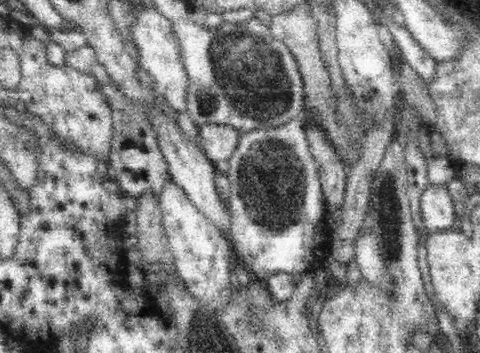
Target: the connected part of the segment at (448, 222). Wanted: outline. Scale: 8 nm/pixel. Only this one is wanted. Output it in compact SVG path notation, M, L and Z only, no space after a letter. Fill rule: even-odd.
M426 184L418 202L419 219L426 236L434 236L454 226L452 199L446 194L445 185Z

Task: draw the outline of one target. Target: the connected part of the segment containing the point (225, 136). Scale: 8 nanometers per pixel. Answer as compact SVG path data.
M203 124L197 126L197 129L198 143L214 163L227 160L241 134L239 130L227 124Z

